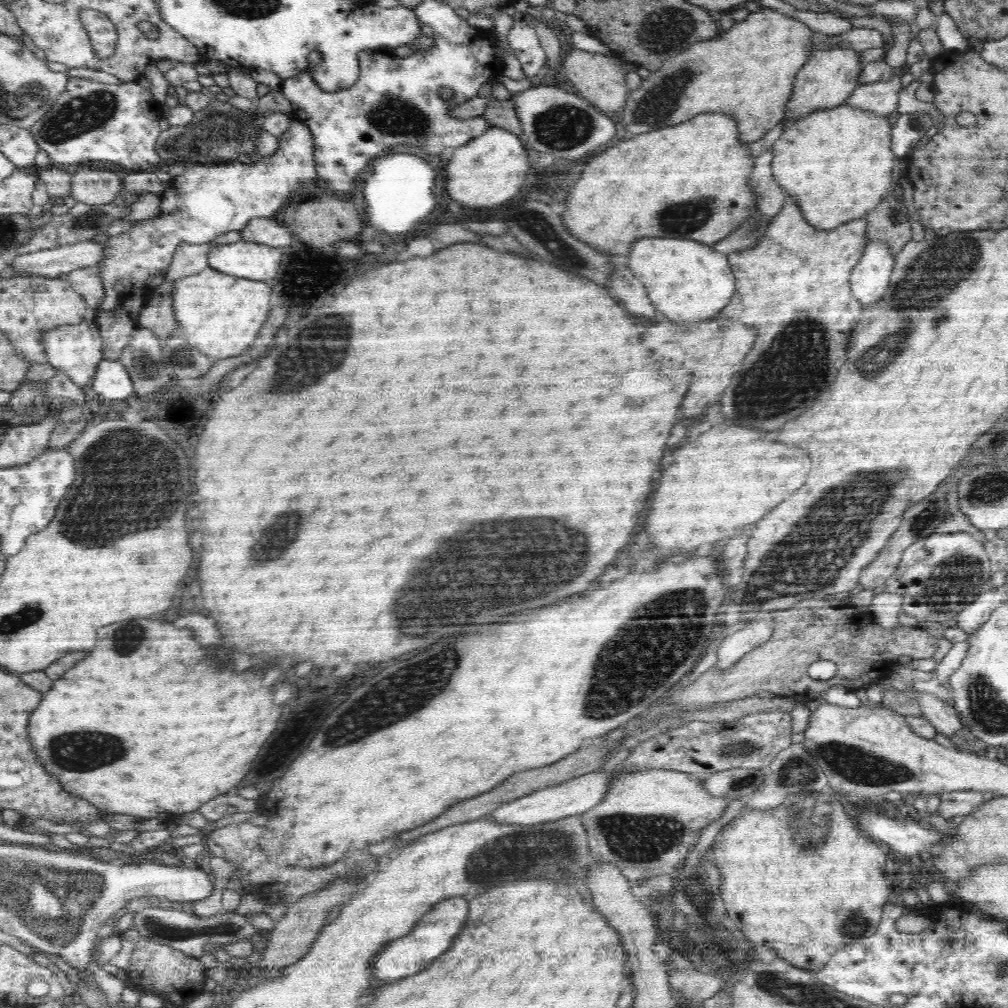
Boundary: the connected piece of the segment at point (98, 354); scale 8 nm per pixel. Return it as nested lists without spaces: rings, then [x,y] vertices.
[[[94,320],[92,322],[82,321],[78,324],[65,324],[48,329],[42,336],[42,345],[44,345],[49,364],[64,371],[75,385],[82,388],[92,382],[98,364],[102,360],[103,341],[100,339],[100,329],[96,327]]]

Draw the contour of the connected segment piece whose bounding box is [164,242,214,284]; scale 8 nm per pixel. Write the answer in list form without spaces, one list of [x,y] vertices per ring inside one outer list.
[[[181,242],[176,247],[176,252],[170,266],[166,269],[164,279],[173,284],[176,279],[202,272],[209,267],[208,253],[213,247],[211,242],[204,244]]]

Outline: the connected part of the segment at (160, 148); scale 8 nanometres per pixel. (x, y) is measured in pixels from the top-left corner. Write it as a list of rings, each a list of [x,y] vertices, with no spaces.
[[[218,99],[194,113],[187,125],[172,126],[163,130],[156,142],[155,149],[162,163],[208,164],[226,163],[239,159],[257,157],[253,155],[258,144],[258,131],[262,129],[263,116],[256,117],[254,109],[241,111],[228,102]]]

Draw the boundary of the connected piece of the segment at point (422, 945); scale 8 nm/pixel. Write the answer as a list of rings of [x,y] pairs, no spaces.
[[[462,896],[444,899],[432,906],[406,936],[388,943],[376,956],[370,966],[373,976],[387,982],[395,982],[423,971],[430,962],[451,948],[452,940],[467,919],[468,909],[468,900]]]

